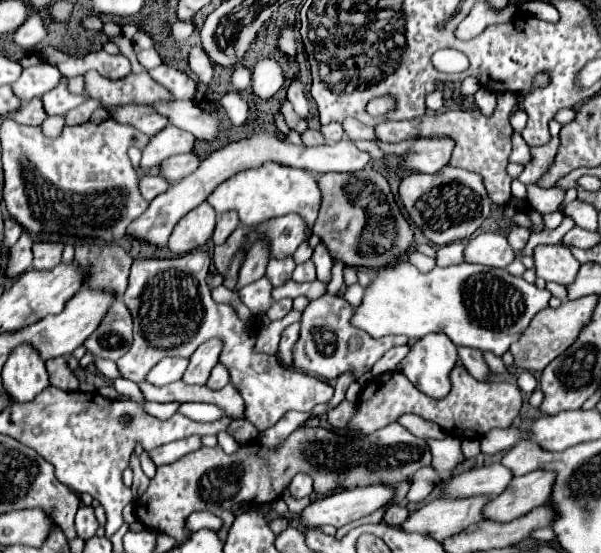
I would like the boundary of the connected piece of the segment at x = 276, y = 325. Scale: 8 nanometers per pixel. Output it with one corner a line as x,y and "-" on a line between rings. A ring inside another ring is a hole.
291,311
289,315
285,315
285,319
273,321
267,329
261,329
261,331
257,333
257,341
255,341
255,349
257,349
257,353
275,355
275,351
277,351
277,343
279,343
279,337
281,337
281,331
283,331
287,325
299,321
299,317
301,317
301,313

